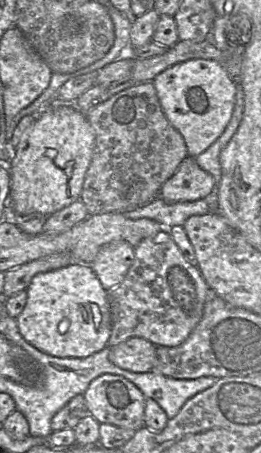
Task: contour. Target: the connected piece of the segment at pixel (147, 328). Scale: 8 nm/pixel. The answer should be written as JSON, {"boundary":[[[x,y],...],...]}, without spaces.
{"boundary":[[[169,229],[143,239],[134,249],[134,261],[122,282],[108,291],[111,315],[108,345],[138,337],[156,346],[179,346],[202,318],[210,292],[198,267],[185,260]]]}

